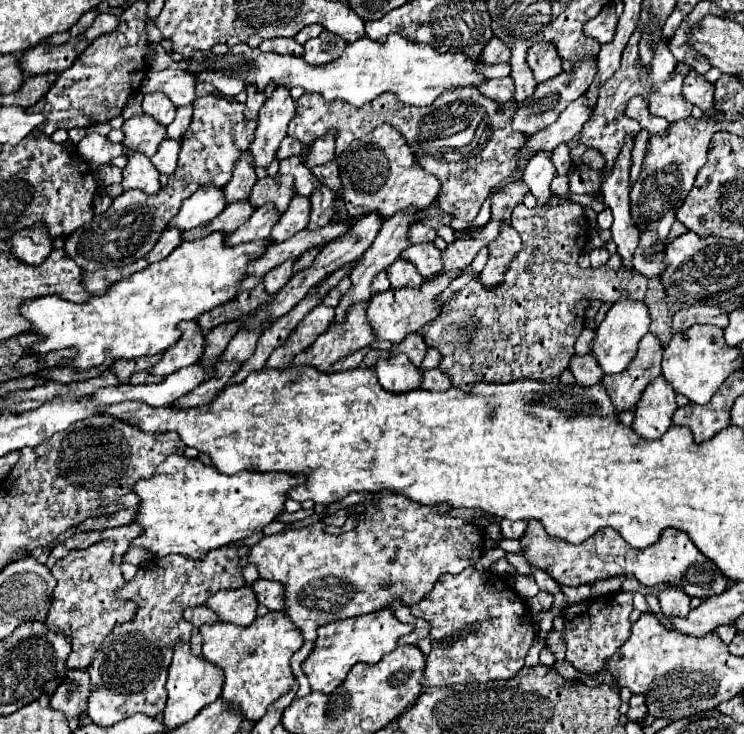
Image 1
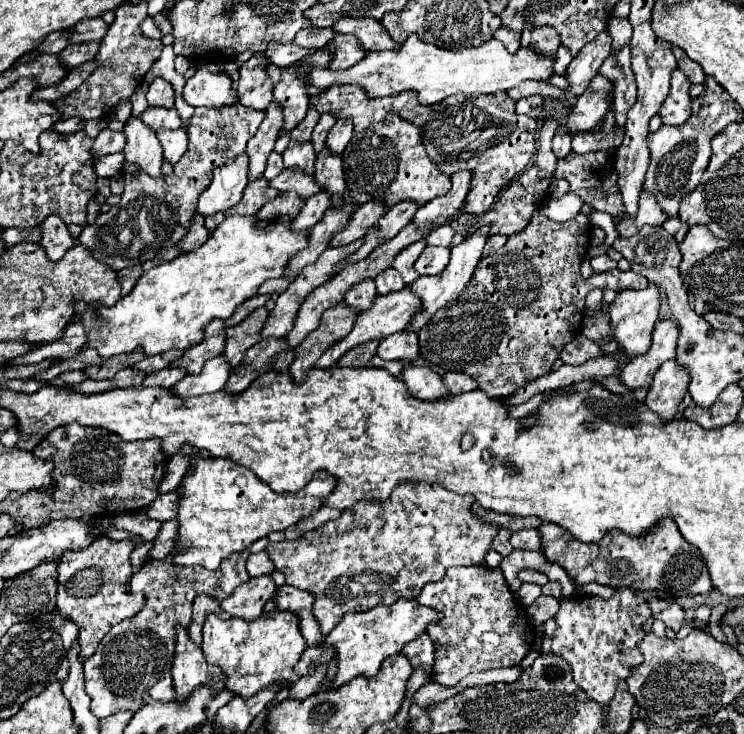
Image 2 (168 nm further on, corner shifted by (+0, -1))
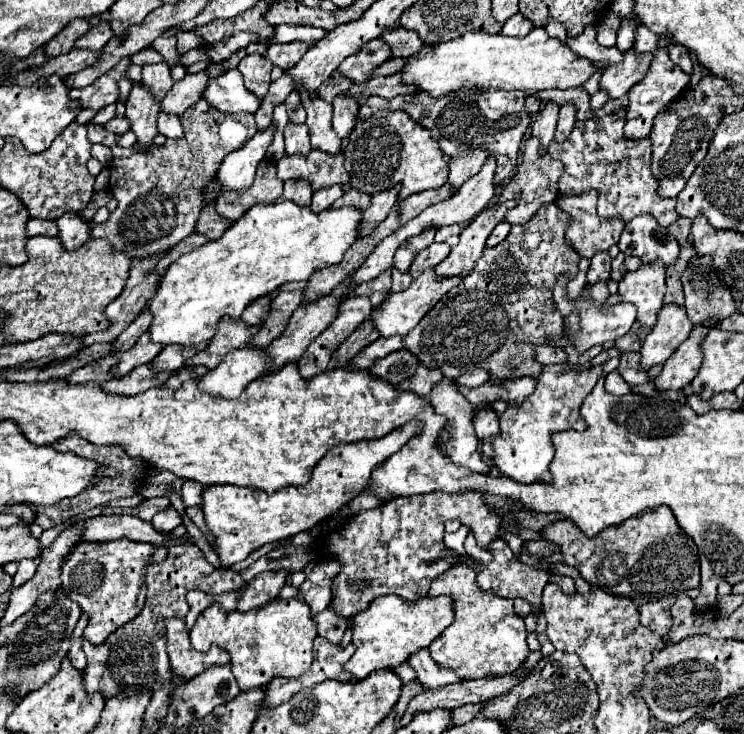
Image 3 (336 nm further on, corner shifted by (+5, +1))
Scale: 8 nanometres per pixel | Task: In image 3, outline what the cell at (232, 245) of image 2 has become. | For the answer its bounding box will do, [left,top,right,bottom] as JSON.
[147,200,361,346]

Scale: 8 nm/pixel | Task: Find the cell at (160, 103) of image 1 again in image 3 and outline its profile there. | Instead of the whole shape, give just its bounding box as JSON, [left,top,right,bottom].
[143,64,173,100]

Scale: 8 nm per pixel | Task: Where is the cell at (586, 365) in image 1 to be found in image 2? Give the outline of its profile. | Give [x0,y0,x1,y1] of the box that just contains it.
[558,336,602,364]

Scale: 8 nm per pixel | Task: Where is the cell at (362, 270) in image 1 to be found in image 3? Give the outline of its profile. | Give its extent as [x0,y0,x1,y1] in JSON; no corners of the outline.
[449,150,487,194]

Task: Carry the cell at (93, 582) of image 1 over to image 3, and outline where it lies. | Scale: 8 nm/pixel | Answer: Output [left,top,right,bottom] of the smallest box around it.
[61,540,153,644]

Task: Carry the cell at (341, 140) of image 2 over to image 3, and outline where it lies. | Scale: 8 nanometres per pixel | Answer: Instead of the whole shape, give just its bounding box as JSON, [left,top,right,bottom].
[333,96,359,138]

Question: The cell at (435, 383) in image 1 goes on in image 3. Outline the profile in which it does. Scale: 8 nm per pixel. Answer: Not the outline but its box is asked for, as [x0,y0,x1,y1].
[455,370,489,388]

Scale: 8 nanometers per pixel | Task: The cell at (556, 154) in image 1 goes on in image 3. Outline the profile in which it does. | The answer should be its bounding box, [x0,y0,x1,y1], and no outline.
[555,104,575,142]

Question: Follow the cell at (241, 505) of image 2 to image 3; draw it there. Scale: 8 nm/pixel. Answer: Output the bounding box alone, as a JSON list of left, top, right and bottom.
[199,422,421,568]

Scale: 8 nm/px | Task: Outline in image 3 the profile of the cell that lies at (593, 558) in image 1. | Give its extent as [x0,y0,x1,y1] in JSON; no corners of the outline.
[541,506,701,600]

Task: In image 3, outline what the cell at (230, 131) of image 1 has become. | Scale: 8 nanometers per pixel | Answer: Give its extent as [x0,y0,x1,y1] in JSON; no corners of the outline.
[87,100,257,260]

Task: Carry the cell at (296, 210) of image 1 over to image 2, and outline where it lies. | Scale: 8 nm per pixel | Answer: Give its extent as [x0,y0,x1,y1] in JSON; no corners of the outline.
[294,192,332,230]

